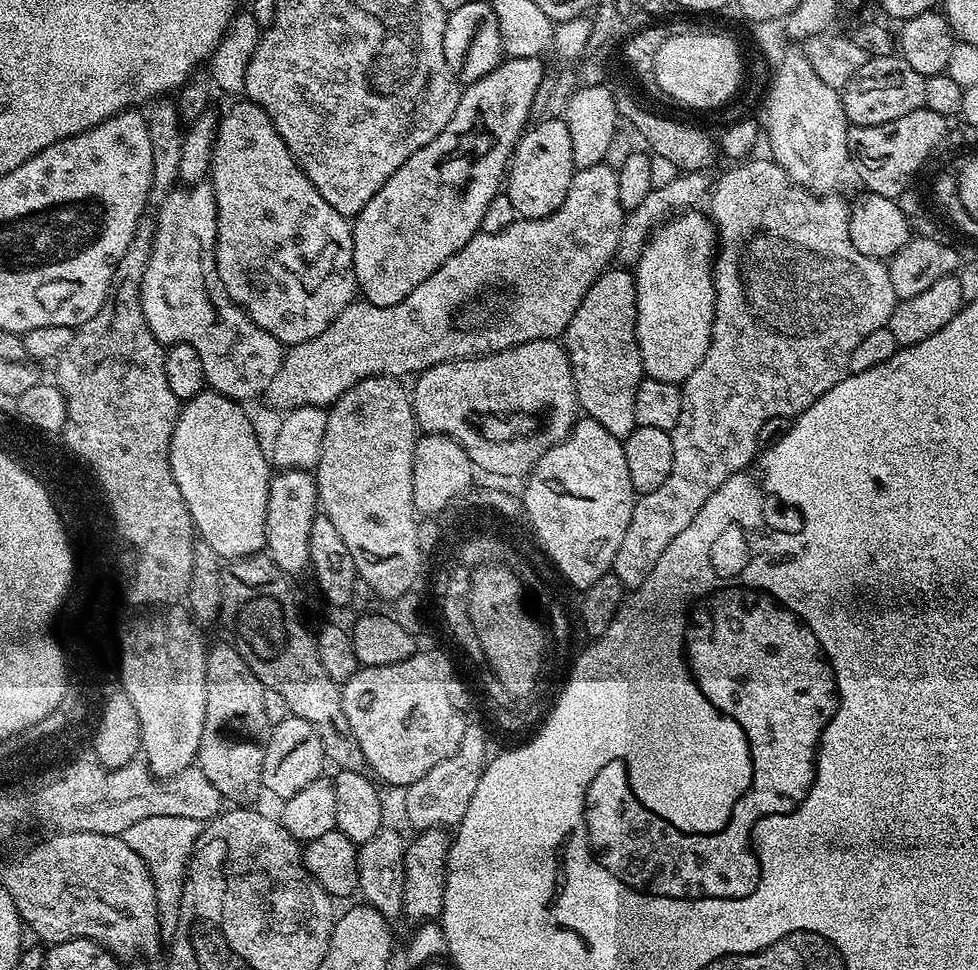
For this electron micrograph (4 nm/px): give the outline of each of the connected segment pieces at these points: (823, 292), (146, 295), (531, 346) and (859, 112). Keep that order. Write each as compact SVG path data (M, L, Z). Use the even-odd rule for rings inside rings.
M748 158L732 166L732 169L720 181L715 181L710 192L710 201L712 200L710 219L718 229L718 255L714 260L716 309L714 310L712 341L706 350L706 358L702 358L698 370L694 370L694 374L690 374L682 385L682 414L678 414L678 426L674 426L671 431L674 442L674 466L670 466L670 478L666 478L666 482L662 482L658 490L637 499L634 514L630 514L630 526L626 526L622 546L618 546L618 554L612 563L611 575L616 576L620 585L626 590L642 586L642 582L646 582L650 570L654 570L654 562L662 558L662 550L666 550L666 546L674 542L674 537L682 534L682 530L686 530L686 526L694 522L694 514L702 510L706 498L710 498L710 494L714 494L714 490L718 490L718 486L722 486L726 478L738 474L756 459L758 430L762 430L762 426L766 426L770 418L799 416L814 402L818 402L822 394L829 392L838 381L849 375L848 363L850 354L854 354L854 346L858 346L858 342L866 338L866 334L874 334L874 330L885 327L894 306L898 303L898 298L894 294L894 286L890 286L887 263L862 254L862 250L858 250L858 246L850 242L849 201L847 199L844 201L838 196L839 194L817 195L815 192L809 192L788 177L773 159L754 159Z
M211 183L173 187L172 191L159 201L157 208L160 209L154 212L148 261L140 287L140 305L146 318L146 326L150 328L159 344L185 344L198 350L198 358L202 358L204 383L211 391L237 402L252 400L255 396L263 397L270 382L274 382L274 374L278 374L282 366L286 348L278 342L278 338L274 338L272 334L262 330L262 326L255 324L242 308L237 308L231 302L215 304L208 297L208 284L204 281L204 263L213 259L218 234L218 206Z
M559 339L551 340L531 340L530 342L522 342L513 348L507 348L501 352L495 352L489 356L474 356L470 360L447 360L444 364L436 364L433 368L427 368L424 372L419 373L415 377L416 385L411 385L410 399L412 402L412 413L416 415L417 425L425 433L441 432L444 436L453 436L462 447L466 450L466 454L472 460L473 465L477 469L480 468L481 473L487 474L492 478L502 478L500 476L520 476L527 477L532 471L532 467L540 461L542 454L546 454L546 450L550 450L555 444L560 444L570 433L572 433L572 425L578 419L578 405L576 403L576 383L574 382L574 374L570 366L570 358L565 350L563 343Z
M899 54L869 56L867 62L842 89L845 116L849 125L882 126L925 107L926 78L913 70Z

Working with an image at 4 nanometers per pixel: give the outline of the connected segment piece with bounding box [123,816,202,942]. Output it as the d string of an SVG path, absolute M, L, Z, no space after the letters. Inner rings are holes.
M155 816L142 818L142 822L134 822L134 826L124 832L126 845L141 856L153 878L161 941L170 942L178 930L178 910L182 910L184 875L188 872L188 860L196 847L201 827L201 821L194 818Z

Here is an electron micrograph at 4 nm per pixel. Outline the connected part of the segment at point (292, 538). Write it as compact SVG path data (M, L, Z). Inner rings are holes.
M282 470L269 479L265 543L269 559L285 575L294 576L309 567L310 528L318 507L316 480L309 471Z

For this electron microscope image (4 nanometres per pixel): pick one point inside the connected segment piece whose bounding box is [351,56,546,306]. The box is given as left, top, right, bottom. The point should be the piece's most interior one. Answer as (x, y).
(432, 205)

